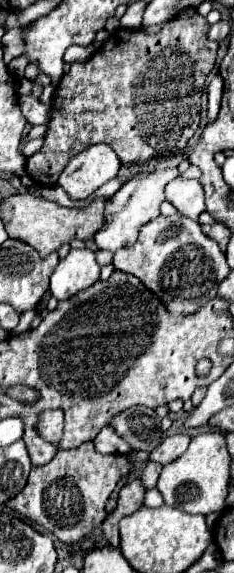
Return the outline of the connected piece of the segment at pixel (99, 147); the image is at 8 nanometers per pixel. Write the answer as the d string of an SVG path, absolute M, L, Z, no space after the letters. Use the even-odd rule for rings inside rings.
M95 144L69 160L59 176L59 186L71 200L87 200L97 188L117 176L121 162L109 144Z

